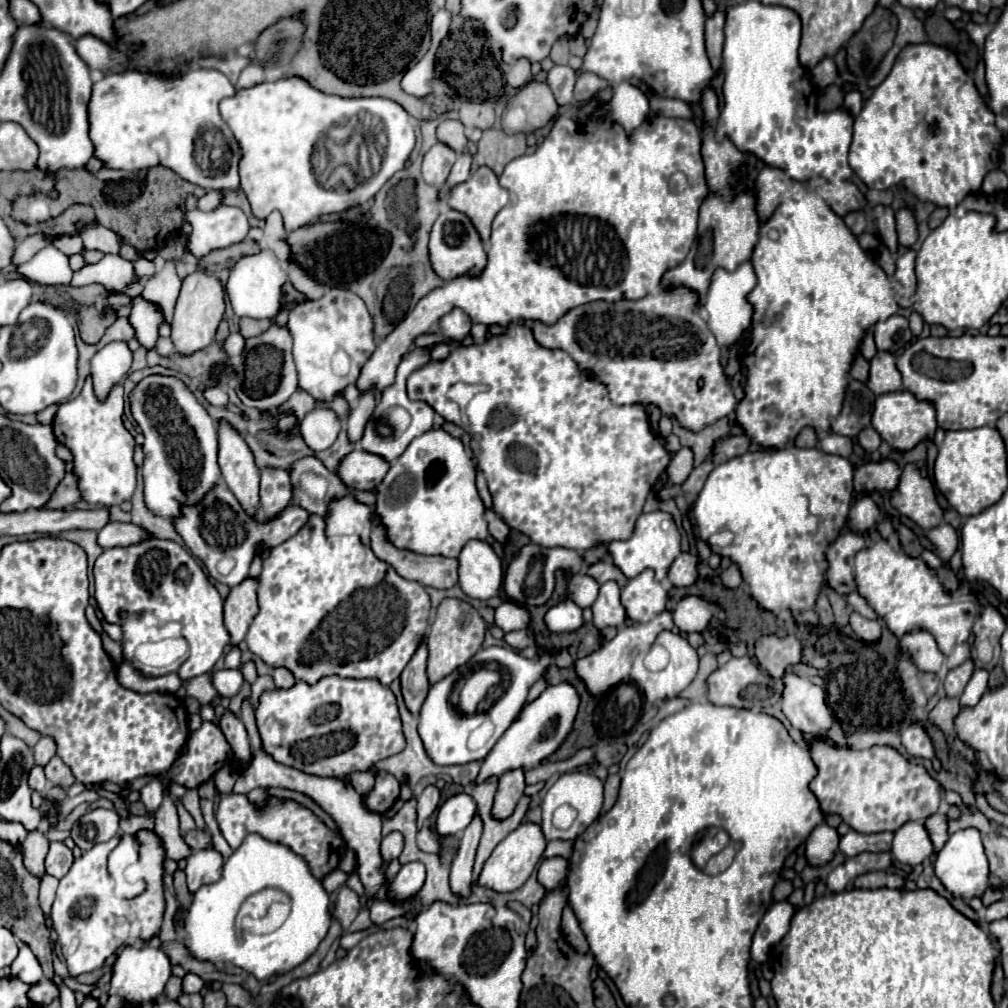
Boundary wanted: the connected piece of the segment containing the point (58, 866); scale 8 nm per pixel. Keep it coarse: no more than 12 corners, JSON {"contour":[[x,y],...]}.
{"contour":[[50,843],[44,867],[48,875],[62,879],[74,863],[64,843]]}

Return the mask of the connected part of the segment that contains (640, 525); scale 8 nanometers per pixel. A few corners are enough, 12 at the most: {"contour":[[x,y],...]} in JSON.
{"contour":[[642,513],[632,537],[608,543],[632,579],[652,569],[664,581],[681,534],[670,513]]}

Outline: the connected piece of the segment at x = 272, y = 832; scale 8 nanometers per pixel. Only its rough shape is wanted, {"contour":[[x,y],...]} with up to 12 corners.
{"contour":[[220,795],[216,823],[232,849],[246,835],[304,853],[324,879],[346,853],[342,835],[308,807],[268,795]]}

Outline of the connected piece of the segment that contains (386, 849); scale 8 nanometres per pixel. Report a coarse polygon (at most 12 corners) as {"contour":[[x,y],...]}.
{"contour":[[392,831],[380,843],[384,863],[398,859],[404,849],[400,831]]}

